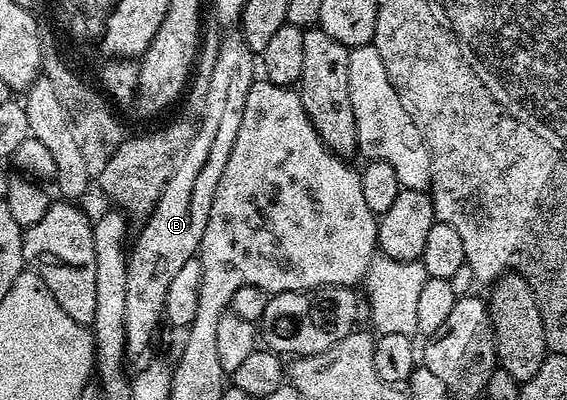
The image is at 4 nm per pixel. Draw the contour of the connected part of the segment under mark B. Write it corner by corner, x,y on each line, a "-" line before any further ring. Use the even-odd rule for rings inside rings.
224,36
219,42
217,64
213,67
213,75
209,79
209,95
205,95
203,117
199,121
197,135
189,143
181,163
175,173
165,183
165,191
161,191
161,199
155,209
145,219
143,230
134,234
127,255
127,274
125,275
125,347
128,358
139,357
151,345
155,331
164,320
163,308
165,295
169,291
169,283
181,271
184,263
199,252
201,235
205,235
205,223
209,223
209,207
213,207
213,195
217,191
217,183
221,183
221,171
225,171
225,163
229,160
229,151
233,151
233,139
237,139
237,127
241,127
241,111
245,111
245,95
249,95
249,87
257,80
257,57
249,51
242,36

